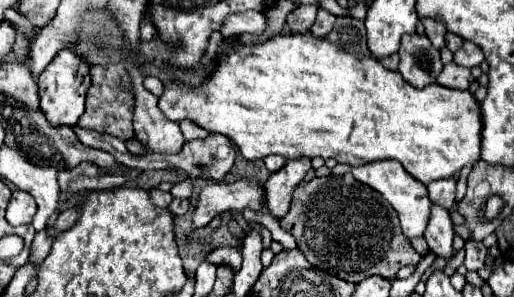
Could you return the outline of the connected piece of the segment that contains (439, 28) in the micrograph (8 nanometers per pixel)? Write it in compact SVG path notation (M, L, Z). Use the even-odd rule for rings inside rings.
M424 18L422 20L424 28L426 28L426 36L430 38L432 46L436 46L438 50L444 46L444 34L446 34L446 26L440 20L434 18Z

